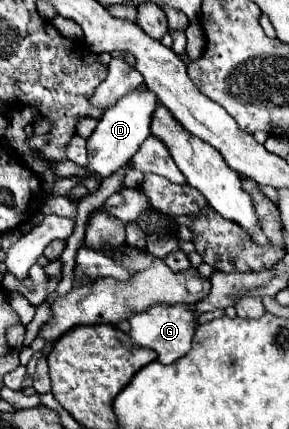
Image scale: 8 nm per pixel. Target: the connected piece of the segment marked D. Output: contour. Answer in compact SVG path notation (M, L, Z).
M139 88L139 90L133 90L127 96L123 96L113 108L105 110L95 132L87 138L89 162L87 162L85 170L91 176L109 178L131 160L131 156L141 146L141 142L151 134L149 120L151 120L155 104L157 104L157 96L153 96L153 92L147 92L147 88Z

